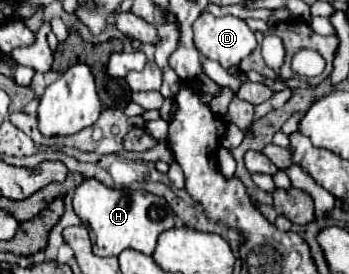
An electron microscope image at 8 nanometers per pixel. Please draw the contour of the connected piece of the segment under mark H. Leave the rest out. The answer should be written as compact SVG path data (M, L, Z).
M94 178L84 180L74 190L74 212L80 216L82 224L90 228L96 256L118 256L126 248L150 256L158 236L176 226L172 208L164 198L146 190L112 190Z

